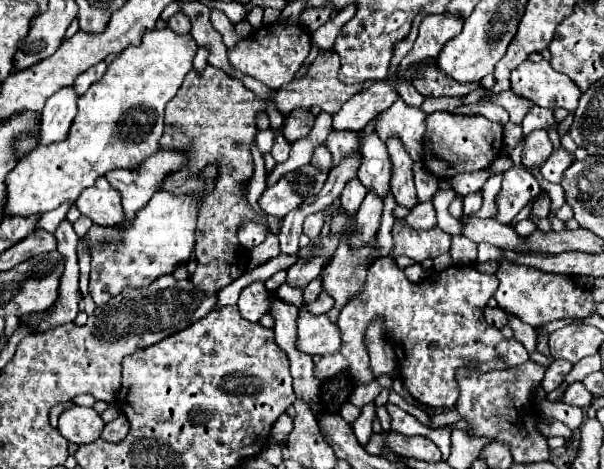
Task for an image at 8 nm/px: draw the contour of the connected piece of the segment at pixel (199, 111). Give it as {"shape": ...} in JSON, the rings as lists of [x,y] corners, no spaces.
{"shape":[[[206,66],[202,72],[190,70],[186,74],[186,80],[182,82],[182,88],[166,104],[166,132],[160,140],[160,148],[184,148],[192,146],[192,158],[186,168],[170,174],[162,186],[162,190],[170,190],[174,194],[182,192],[198,192],[200,184],[196,182],[196,174],[212,162],[218,162],[220,176],[218,184],[212,190],[212,194],[204,200],[204,204],[198,210],[198,230],[196,230],[196,272],[192,274],[192,284],[200,292],[218,292],[224,286],[228,286],[232,280],[236,280],[240,274],[246,272],[248,262],[248,250],[244,250],[236,238],[236,230],[244,220],[256,220],[266,222],[266,226],[272,232],[280,230],[282,220],[274,216],[266,216],[266,220],[250,210],[246,204],[246,192],[240,188],[240,182],[248,182],[254,172],[252,164],[252,152],[250,146],[256,140],[258,126],[256,118],[266,112],[266,100],[258,98],[252,90],[248,90],[242,80],[226,76],[226,72],[220,72],[220,68]]]}

